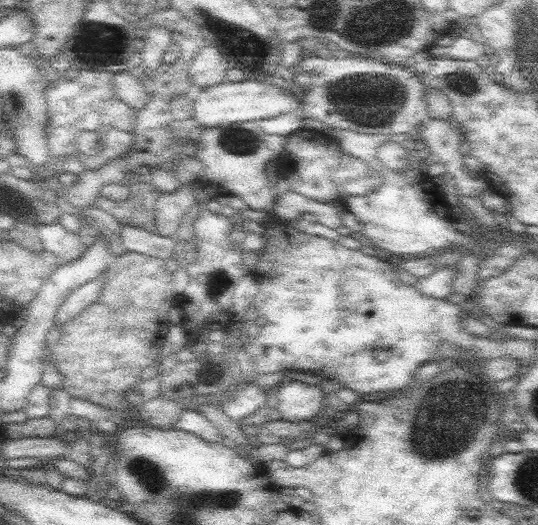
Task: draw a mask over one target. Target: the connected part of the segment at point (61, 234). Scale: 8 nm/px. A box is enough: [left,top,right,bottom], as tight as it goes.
[38,223,86,265]

